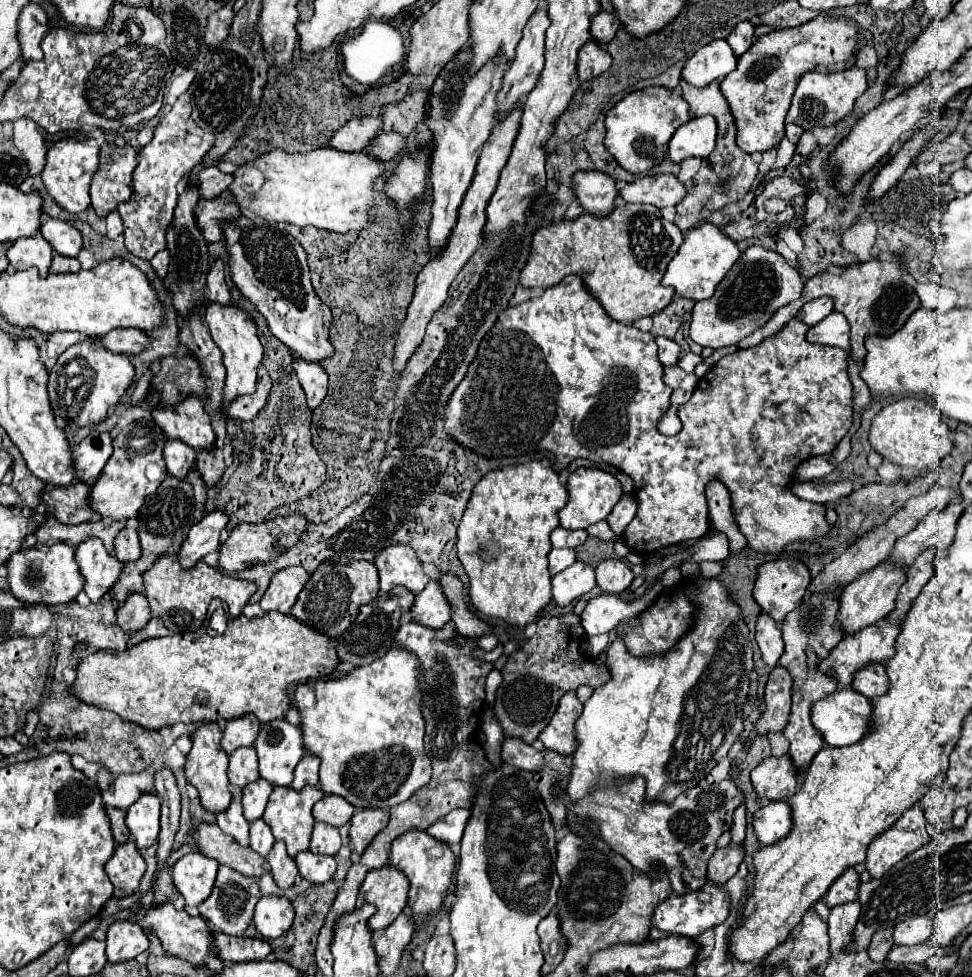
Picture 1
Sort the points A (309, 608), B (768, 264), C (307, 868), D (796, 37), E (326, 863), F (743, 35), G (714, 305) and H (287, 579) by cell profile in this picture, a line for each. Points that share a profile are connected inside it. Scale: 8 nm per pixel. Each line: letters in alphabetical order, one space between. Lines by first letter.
A
B G
C E
D
F
H

